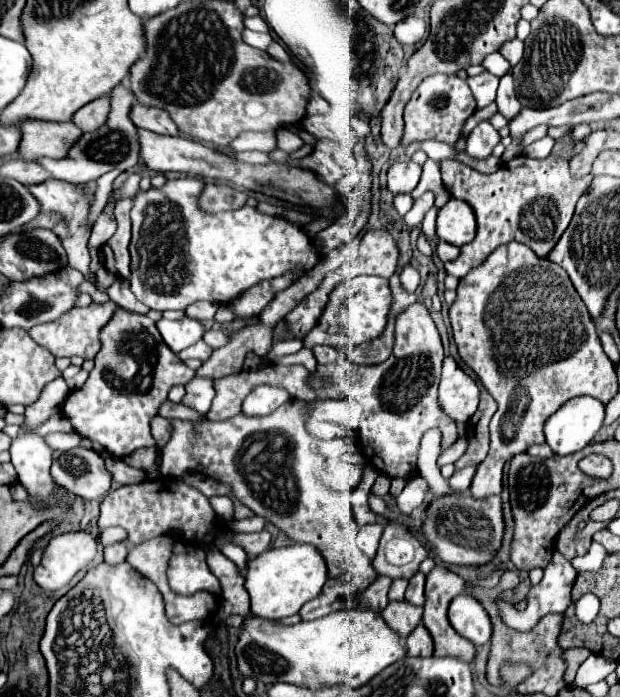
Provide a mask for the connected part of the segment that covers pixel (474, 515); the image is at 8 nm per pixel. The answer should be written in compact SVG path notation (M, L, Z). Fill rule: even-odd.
M499 495L487 499L473 499L473 497L437 497L427 513L423 523L423 535L433 543L437 557L443 563L451 565L473 565L481 567L487 565L503 543L505 519L503 519L503 501Z

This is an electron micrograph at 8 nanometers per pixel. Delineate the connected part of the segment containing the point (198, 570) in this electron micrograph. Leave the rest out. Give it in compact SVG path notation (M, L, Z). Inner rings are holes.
M177 541L167 575L175 593L191 595L197 591L209 591L213 595L221 595L221 583L209 571L205 563L205 551L201 547Z

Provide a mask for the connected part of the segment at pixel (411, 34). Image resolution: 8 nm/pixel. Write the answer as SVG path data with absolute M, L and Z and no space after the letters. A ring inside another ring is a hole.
M407 17L403 21L399 21L395 25L395 37L401 45L415 45L417 41L421 41L421 37L425 35L427 31L427 25L423 19L417 19L417 17Z

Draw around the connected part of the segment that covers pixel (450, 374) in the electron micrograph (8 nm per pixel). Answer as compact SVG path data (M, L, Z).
M451 356L443 360L438 401L451 419L461 423L469 421L479 405L479 385L459 367Z

